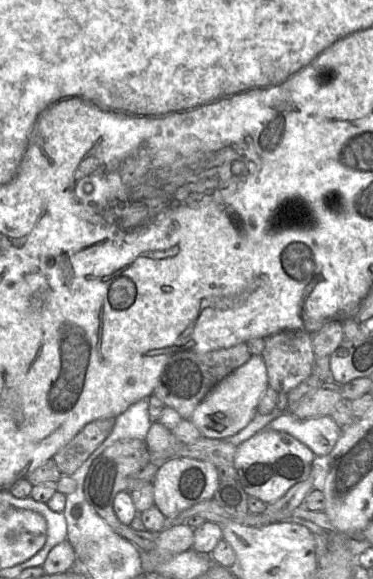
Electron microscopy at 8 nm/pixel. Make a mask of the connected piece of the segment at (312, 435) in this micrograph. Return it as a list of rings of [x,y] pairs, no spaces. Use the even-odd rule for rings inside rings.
[[[288,412],[270,422],[267,428],[292,435],[316,457],[326,457],[341,434],[341,428],[330,416],[300,419]]]

